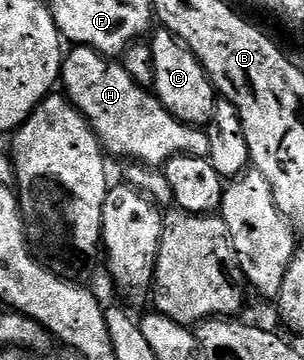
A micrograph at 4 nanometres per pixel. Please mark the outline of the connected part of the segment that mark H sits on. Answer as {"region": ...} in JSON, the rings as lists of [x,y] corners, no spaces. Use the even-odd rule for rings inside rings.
{"region":[[[74,46],[65,53],[60,84],[61,87],[66,87],[66,99],[80,110],[82,117],[90,123],[90,129],[98,135],[98,143],[111,157],[127,156],[125,159],[130,162],[165,166],[174,156],[207,158],[210,155],[208,138],[203,129],[193,128],[191,124],[180,122],[175,116],[168,114],[168,110],[158,101],[153,91],[141,88],[130,77],[128,70],[122,68],[121,63],[103,56],[94,48]]]}

